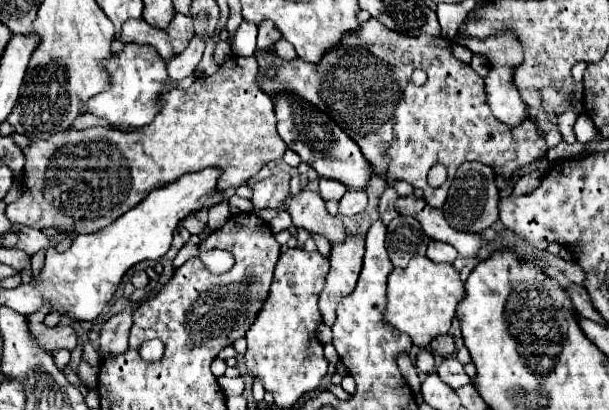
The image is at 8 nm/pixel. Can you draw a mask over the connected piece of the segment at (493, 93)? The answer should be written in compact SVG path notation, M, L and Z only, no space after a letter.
M460 33L456 35L456 41L462 43L464 47L468 47L472 53L486 53L490 57L490 73L486 77L486 95L488 95L488 105L492 109L492 113L504 123L508 125L510 129L518 127L526 115L528 115L528 105L524 103L524 99L520 97L518 89L514 87L514 81L512 81L512 67L520 65L522 63L522 49L520 49L520 43L516 41L516 37L512 37L512 33L500 33L500 35L494 35L494 37L486 37L484 41L480 39L472 39L472 37L460 37Z

